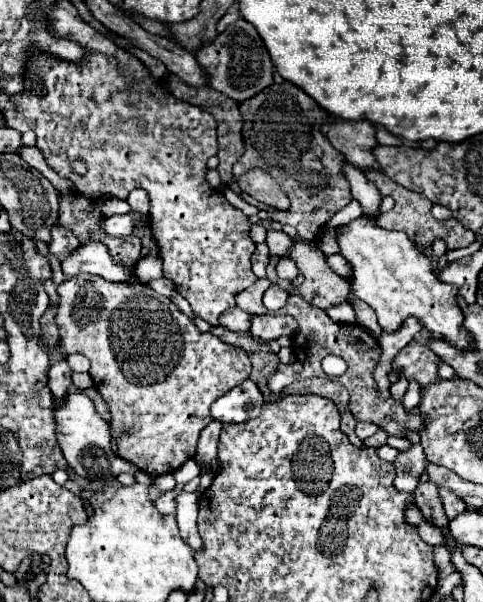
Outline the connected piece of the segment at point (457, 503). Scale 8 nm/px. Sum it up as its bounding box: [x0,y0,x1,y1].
[440,487,466,519]

